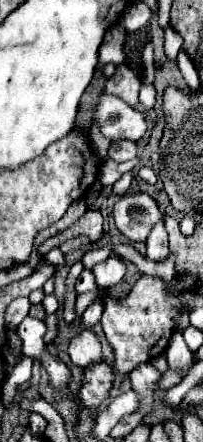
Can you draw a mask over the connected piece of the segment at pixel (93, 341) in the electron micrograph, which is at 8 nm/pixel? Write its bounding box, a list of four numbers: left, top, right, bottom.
[69,329,101,369]

